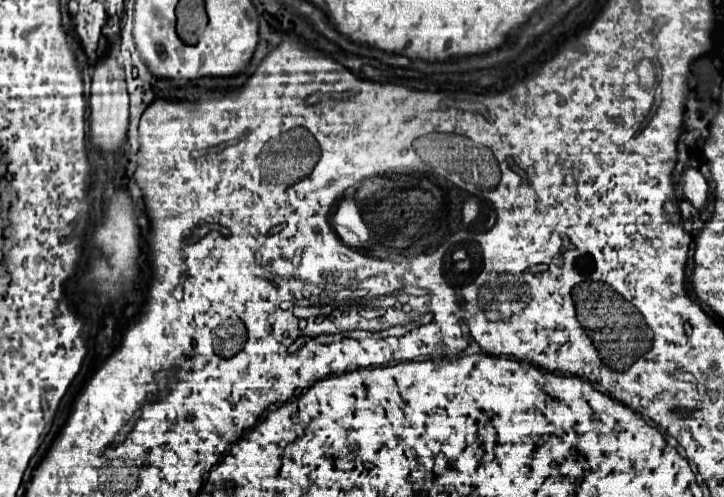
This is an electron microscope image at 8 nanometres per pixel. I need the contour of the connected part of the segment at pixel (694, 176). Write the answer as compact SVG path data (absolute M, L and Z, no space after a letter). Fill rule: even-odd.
M686 169L684 175L680 177L684 195L688 197L688 201L698 209L704 211L706 203L708 203L708 183L704 179L704 175L698 169Z

